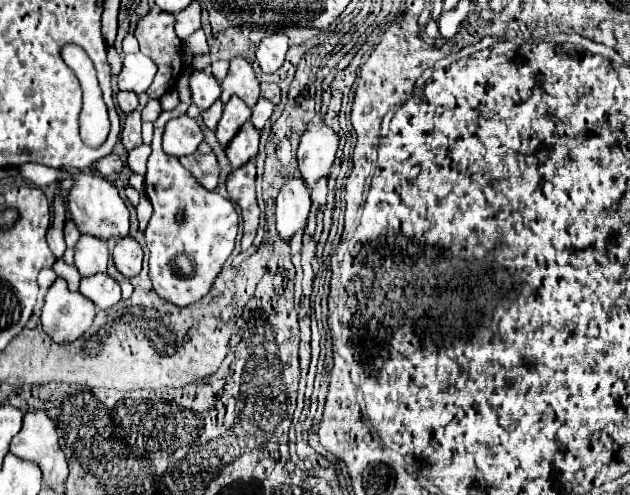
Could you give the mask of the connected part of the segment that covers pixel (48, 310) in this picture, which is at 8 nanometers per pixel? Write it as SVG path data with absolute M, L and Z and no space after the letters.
M58 277L44 299L42 327L56 343L72 343L92 325L94 315L94 303L78 291L72 293Z

